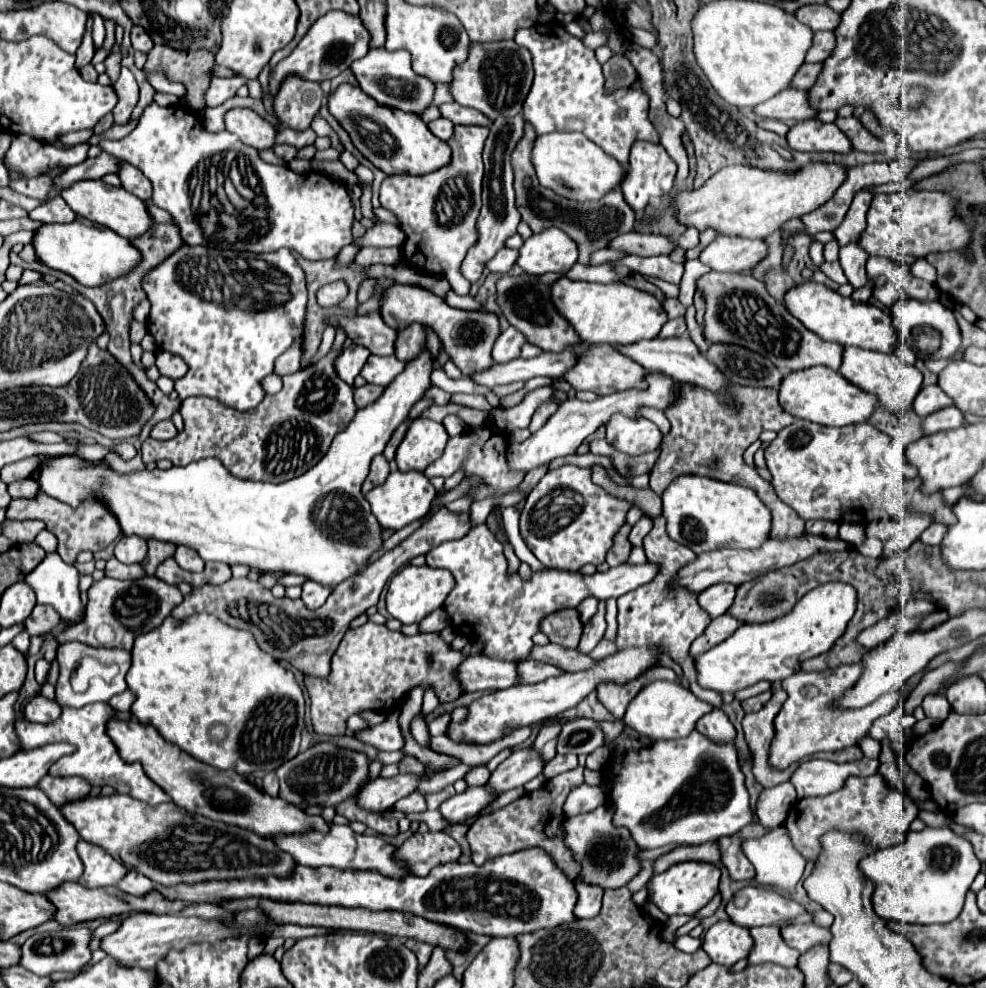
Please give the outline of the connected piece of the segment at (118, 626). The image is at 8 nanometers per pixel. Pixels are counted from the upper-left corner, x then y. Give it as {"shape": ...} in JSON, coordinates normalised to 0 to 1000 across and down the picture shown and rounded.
{"shape":[[[106,583],[92,591],[92,595],[88,597],[88,605],[90,605],[88,626],[84,626],[84,630],[80,630],[80,632],[68,634],[58,644],[60,652],[80,648],[90,654],[100,654],[100,650],[96,646],[96,636],[100,632],[111,632],[117,638],[117,646],[115,646],[115,650],[111,650],[111,654],[133,658],[135,648],[141,642],[147,642],[149,638],[159,636],[175,619],[175,615],[186,609],[186,601],[182,599],[182,595],[167,591],[159,583],[147,583],[141,587],[117,587],[117,585]]]}

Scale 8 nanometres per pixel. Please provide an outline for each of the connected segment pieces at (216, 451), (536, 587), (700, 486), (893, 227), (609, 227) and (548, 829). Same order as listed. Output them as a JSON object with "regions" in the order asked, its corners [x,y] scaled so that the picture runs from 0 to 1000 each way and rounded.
{"regions":[[[[344,332],[334,358],[330,358],[324,366],[315,368],[313,372],[307,372],[293,381],[287,381],[285,397],[281,397],[277,401],[269,401],[267,407],[257,415],[251,415],[251,417],[232,415],[230,411],[224,411],[224,407],[216,407],[214,403],[208,403],[208,401],[188,403],[184,407],[184,419],[186,419],[186,427],[188,427],[186,437],[182,437],[180,443],[167,445],[167,447],[149,443],[143,453],[145,468],[157,470],[167,464],[167,466],[173,466],[177,472],[190,472],[208,462],[216,462],[216,464],[224,466],[224,470],[236,482],[251,484],[251,486],[263,486],[263,488],[289,488],[289,486],[309,480],[315,472],[319,472],[330,462],[338,443],[346,435],[350,435],[352,429],[362,419],[362,411],[358,407],[358,393],[342,381],[340,370],[338,370],[342,360],[348,354],[350,344],[352,344],[352,338],[350,338],[350,334]]],[[[492,530],[482,532],[466,547],[453,547],[435,557],[433,573],[455,577],[463,589],[449,611],[459,634],[470,644],[484,646],[490,652],[488,662],[510,670],[528,670],[537,666],[543,654],[539,646],[549,638],[549,630],[557,621],[573,615],[585,615],[597,603],[603,603],[605,607],[616,607],[620,603],[628,605],[638,597],[662,587],[666,581],[666,573],[654,569],[650,573],[630,571],[626,575],[618,575],[614,581],[603,579],[599,583],[567,575],[551,575],[539,579],[537,587],[530,587],[526,579],[516,579],[510,553]]],[[[709,480],[687,482],[670,500],[676,538],[707,561],[729,555],[768,555],[782,538],[782,520],[768,500],[756,492]]],[[[914,192],[908,196],[889,196],[879,215],[879,231],[873,237],[873,249],[883,259],[898,259],[916,265],[918,259],[936,259],[942,255],[977,253],[983,245],[983,229],[967,217],[967,200],[956,194]]],[[[532,123],[530,138],[526,140],[526,144],[524,144],[524,148],[518,156],[518,168],[520,168],[520,176],[522,176],[520,190],[522,190],[522,196],[524,196],[522,209],[524,209],[530,225],[534,225],[537,231],[541,233],[541,237],[551,235],[557,229],[565,229],[573,237],[577,237],[583,243],[583,247],[587,249],[587,265],[597,267],[597,257],[601,253],[614,251],[620,241],[642,233],[644,215],[634,204],[632,194],[628,190],[614,196],[614,200],[610,200],[610,204],[595,204],[595,206],[589,206],[589,209],[585,209],[581,204],[573,204],[573,200],[565,200],[565,196],[561,196],[557,190],[551,190],[545,182],[543,168],[539,164],[539,154],[541,154],[543,142],[545,142],[543,130],[537,123]]],[[[585,775],[577,781],[571,781],[559,789],[555,789],[549,798],[530,804],[526,810],[518,812],[516,816],[502,820],[496,826],[484,828],[474,842],[480,872],[490,874],[492,870],[545,856],[559,866],[559,870],[577,891],[585,891],[587,883],[589,883],[589,874],[583,870],[579,858],[573,854],[571,814],[573,814],[573,808],[577,806],[577,802],[589,794],[591,794],[591,775]]]]}

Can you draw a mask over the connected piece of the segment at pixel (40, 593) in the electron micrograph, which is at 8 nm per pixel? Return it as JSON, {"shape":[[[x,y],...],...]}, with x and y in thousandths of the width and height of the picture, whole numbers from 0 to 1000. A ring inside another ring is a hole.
{"shape":[[[58,559],[48,561],[35,577],[25,583],[33,595],[38,611],[54,613],[64,628],[80,630],[84,613],[80,605],[80,579],[76,573],[66,571]]]}

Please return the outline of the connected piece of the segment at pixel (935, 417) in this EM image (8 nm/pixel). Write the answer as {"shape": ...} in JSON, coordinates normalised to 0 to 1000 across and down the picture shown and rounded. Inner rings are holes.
{"shape":[[[958,411],[934,425],[934,435],[938,441],[950,439],[954,435],[967,435],[977,429],[977,419],[969,411]]]}

